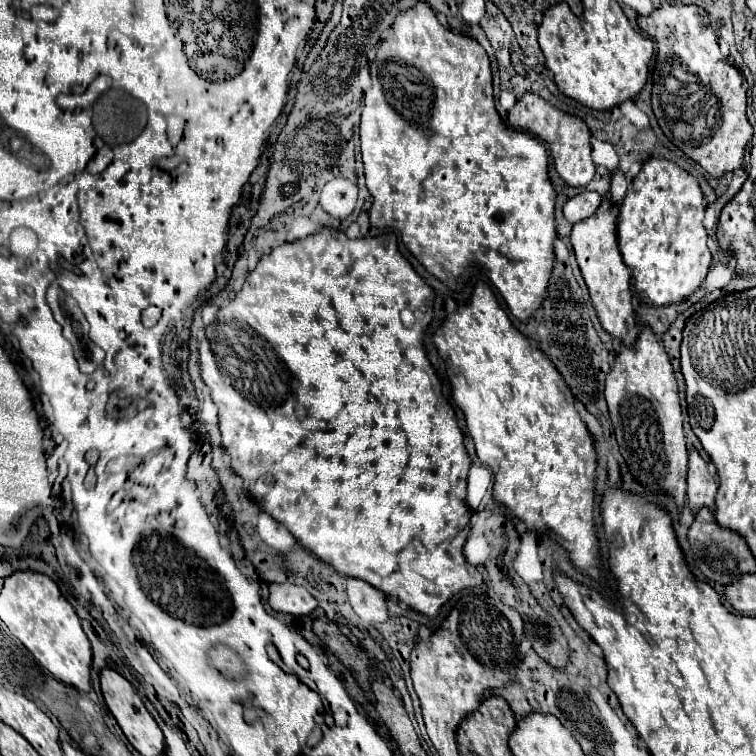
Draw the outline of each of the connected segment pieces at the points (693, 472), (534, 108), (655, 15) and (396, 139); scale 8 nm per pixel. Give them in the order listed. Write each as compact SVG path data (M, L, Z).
M691 449L689 453L689 475L687 475L687 505L693 513L697 513L701 507L709 507L715 511L715 493L717 493L717 481L707 471L707 463L701 459L701 455Z
M525 93L515 103L515 107L509 111L509 123L513 127L525 129L525 131L541 137L549 145L553 163L555 163L555 171L567 185L585 187L593 179L595 163L591 159L591 133L583 119L553 107L551 103L547 103L543 97L535 95L535 93Z
M663 3L651 15L637 17L643 31L651 35L657 45L657 61L653 67L653 113L663 133L687 157L699 163L711 177L721 177L743 165L743 153L753 137L753 127L747 121L747 83L737 67L733 67L719 51L717 35L711 27L707 11L697 5L669 5Z
M417 3L405 11L401 11L391 27L391 37L383 39L377 57L373 59L369 71L371 71L371 89L365 93L363 99L363 113L361 113L361 153L365 163L365 179L367 189L373 195L373 207L369 211L371 225L373 227L395 227L403 235L405 247L421 261L421 265L441 281L449 281L447 275L459 275L463 267L469 263L479 263L485 269L491 271L489 281L499 289L503 299L509 305L509 311L521 319L527 321L541 305L543 293L549 283L551 267L555 261L553 253L553 237L555 233L555 191L549 181L547 173L547 151L545 147L521 131L511 131L501 121L497 109L495 109L495 97L493 97L493 77L491 77L491 63L485 53L485 49L471 37L453 33L449 27L441 25L437 19L437 13L431 9L429 3Z

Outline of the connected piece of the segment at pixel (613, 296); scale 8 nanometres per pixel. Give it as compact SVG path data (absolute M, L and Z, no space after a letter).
M605 195L597 211L575 223L571 231L571 245L577 257L577 263L581 267L583 279L589 287L591 303L597 309L597 315L603 323L603 327L613 335L619 337L625 345L631 345L637 337L637 327L635 327L635 315L633 315L633 305L631 305L631 271L627 271L619 243L617 243L617 219L619 219L619 205L611 201L611 195Z

